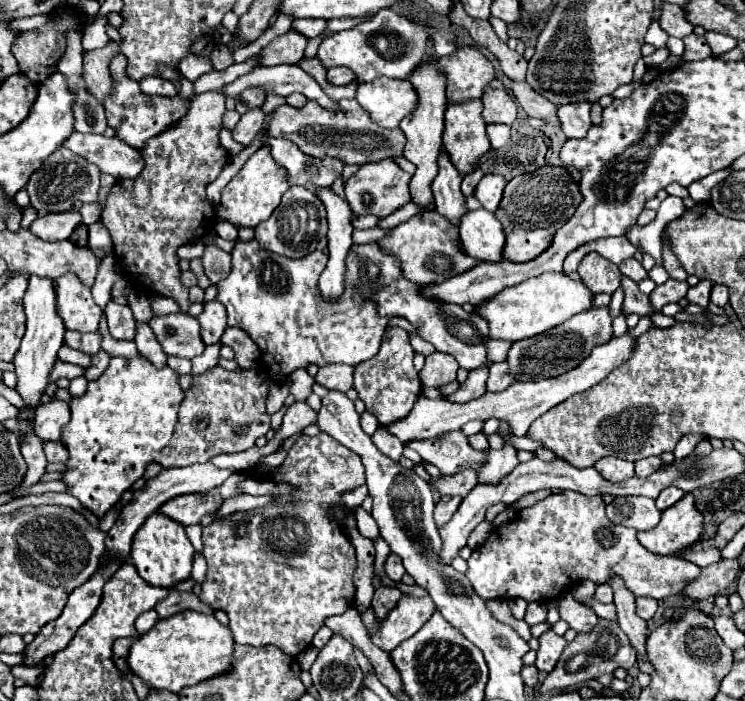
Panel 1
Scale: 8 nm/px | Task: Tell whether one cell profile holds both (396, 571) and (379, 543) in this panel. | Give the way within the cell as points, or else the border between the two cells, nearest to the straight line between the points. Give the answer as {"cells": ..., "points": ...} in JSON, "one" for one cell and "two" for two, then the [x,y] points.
{"cells":"two","points":[[391,551],[388,558],[386,558],[384,568],[386,576],[388,576],[390,580],[393,580],[396,583]]}

